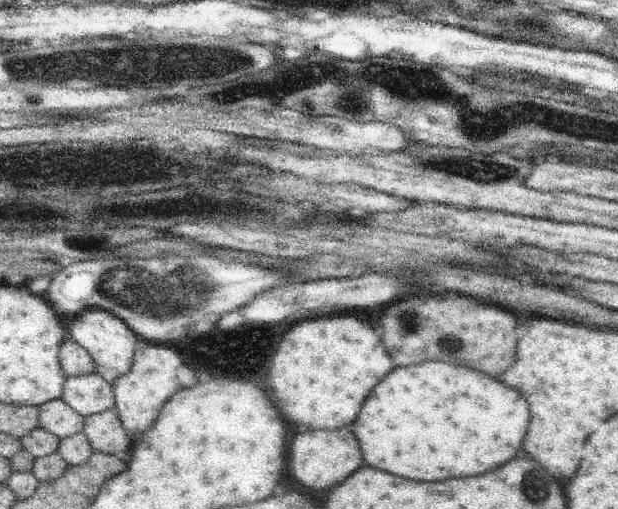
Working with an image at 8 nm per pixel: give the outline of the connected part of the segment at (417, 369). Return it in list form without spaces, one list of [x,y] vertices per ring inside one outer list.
[[[417,363],[409,367],[397,367],[385,377],[381,379],[381,383],[377,383],[371,390],[369,397],[365,400],[365,405],[355,421],[353,433],[359,441],[361,453],[363,453],[363,461],[365,465],[371,465],[375,469],[399,475],[403,479],[415,479],[415,481],[445,481],[445,479],[453,479],[453,477],[469,477],[469,475],[483,475],[487,471],[493,471],[501,465],[505,465],[507,461],[511,461],[521,447],[523,435],[527,433],[529,427],[529,409],[525,405],[525,399],[521,399],[521,395],[517,395],[517,391],[509,389],[507,385],[503,385],[497,379],[489,379],[487,375],[481,375],[477,371],[471,371],[467,367],[453,367],[449,363]]]

